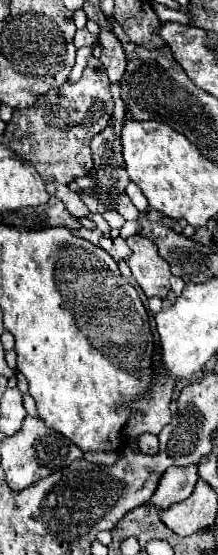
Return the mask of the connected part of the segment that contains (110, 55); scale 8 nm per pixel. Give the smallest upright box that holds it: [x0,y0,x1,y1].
[98,28,126,84]

